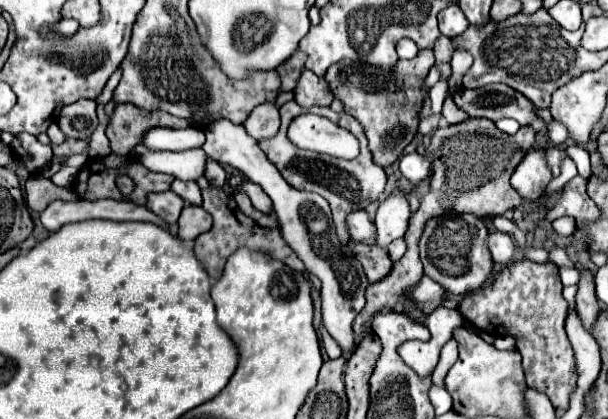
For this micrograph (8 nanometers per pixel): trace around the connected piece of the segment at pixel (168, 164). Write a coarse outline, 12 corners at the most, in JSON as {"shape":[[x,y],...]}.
{"shape":[[201,148],[151,152],[131,150],[149,170],[197,180],[207,160]]}

